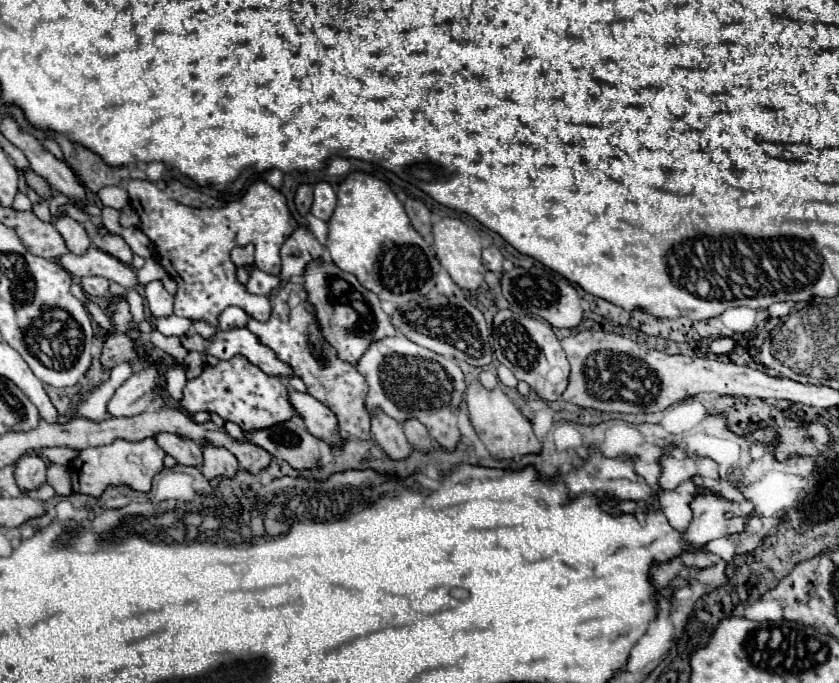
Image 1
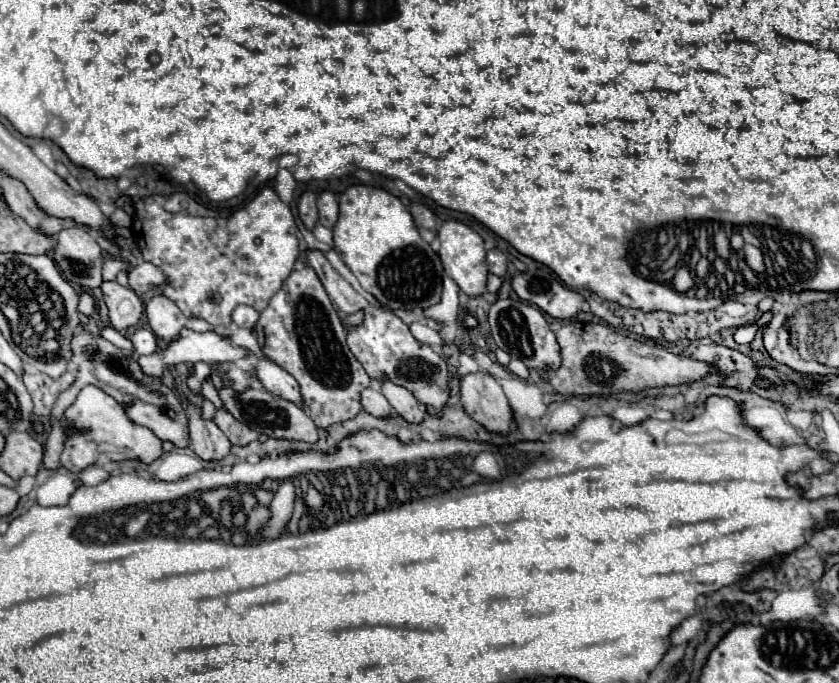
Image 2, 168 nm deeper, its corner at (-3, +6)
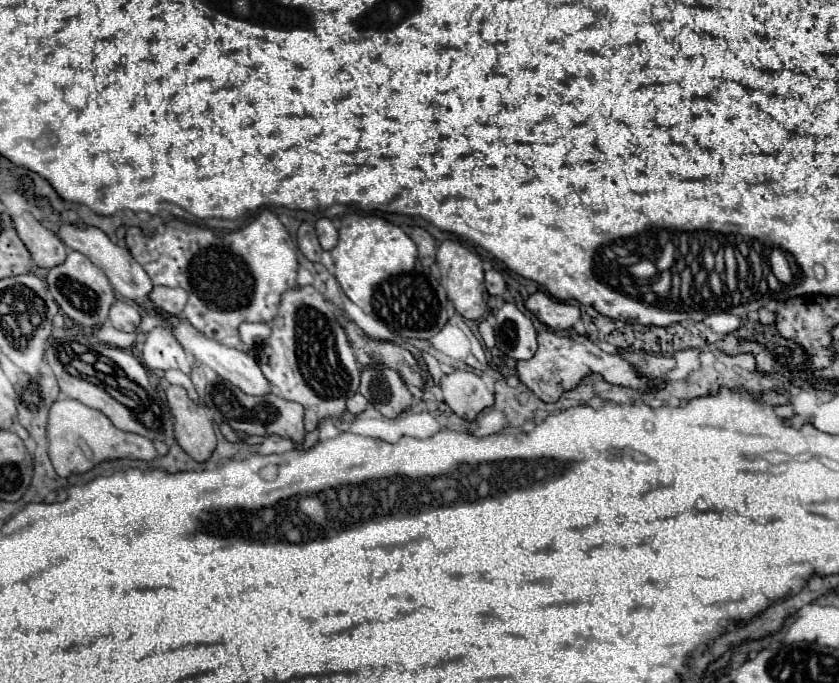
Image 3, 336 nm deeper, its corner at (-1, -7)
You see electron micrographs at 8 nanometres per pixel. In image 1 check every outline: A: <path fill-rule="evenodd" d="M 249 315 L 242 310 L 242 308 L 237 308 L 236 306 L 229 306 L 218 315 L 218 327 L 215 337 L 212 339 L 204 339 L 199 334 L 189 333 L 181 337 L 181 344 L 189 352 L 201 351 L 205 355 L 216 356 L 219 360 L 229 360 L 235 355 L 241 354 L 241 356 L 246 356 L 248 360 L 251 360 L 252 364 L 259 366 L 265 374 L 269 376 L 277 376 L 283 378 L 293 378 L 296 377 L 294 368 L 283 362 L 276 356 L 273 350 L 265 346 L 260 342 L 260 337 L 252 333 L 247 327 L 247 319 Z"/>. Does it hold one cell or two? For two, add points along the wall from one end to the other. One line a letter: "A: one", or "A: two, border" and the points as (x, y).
A: two, border (246, 325), (231, 327), (227, 330), (217, 329)

